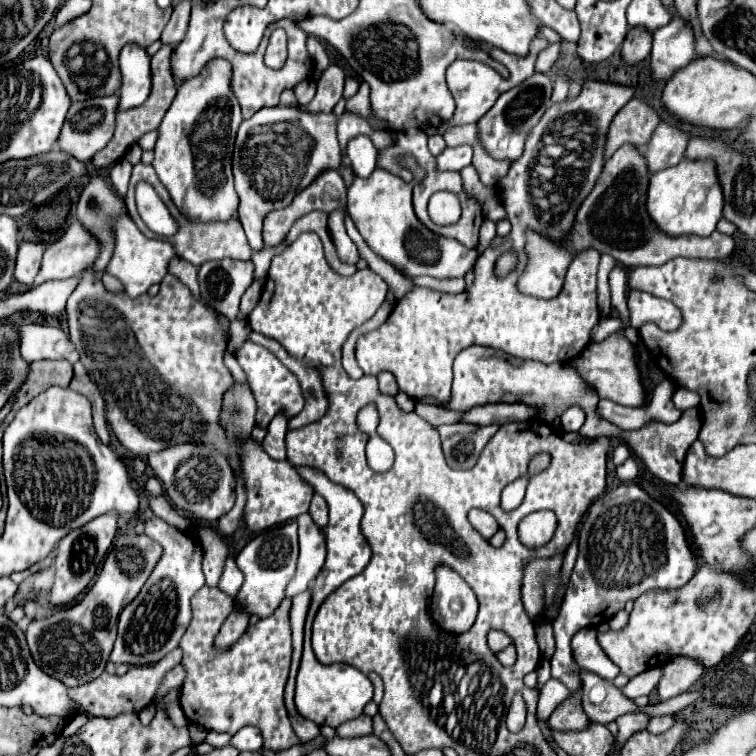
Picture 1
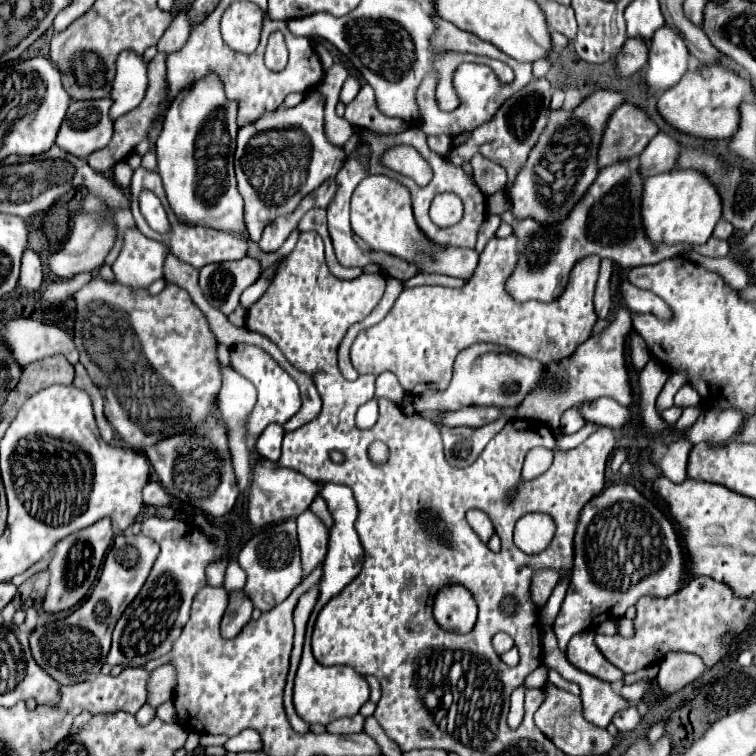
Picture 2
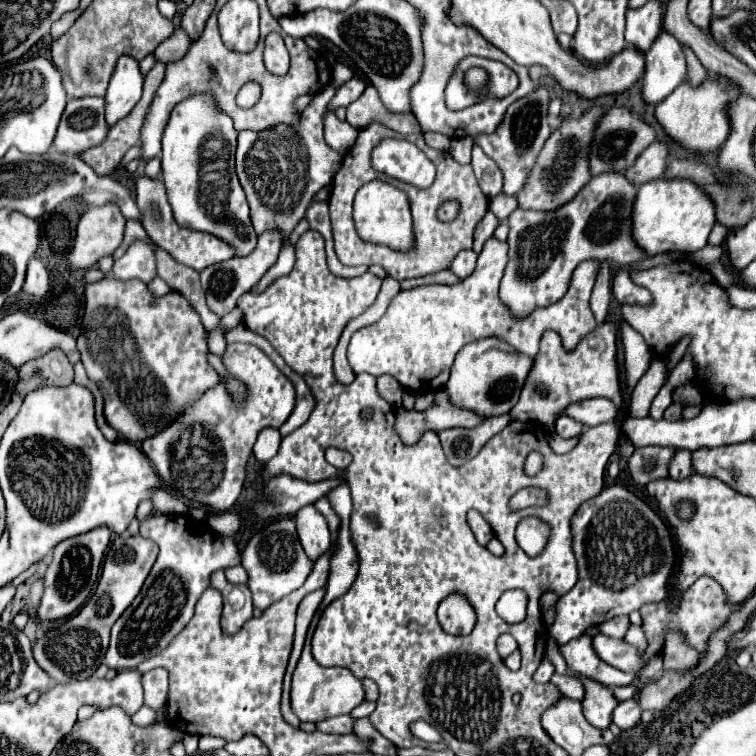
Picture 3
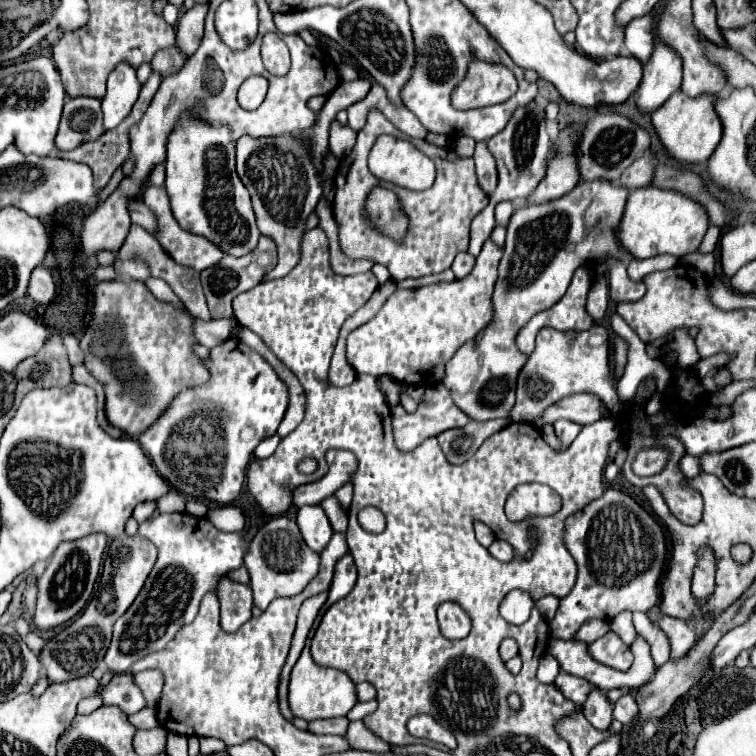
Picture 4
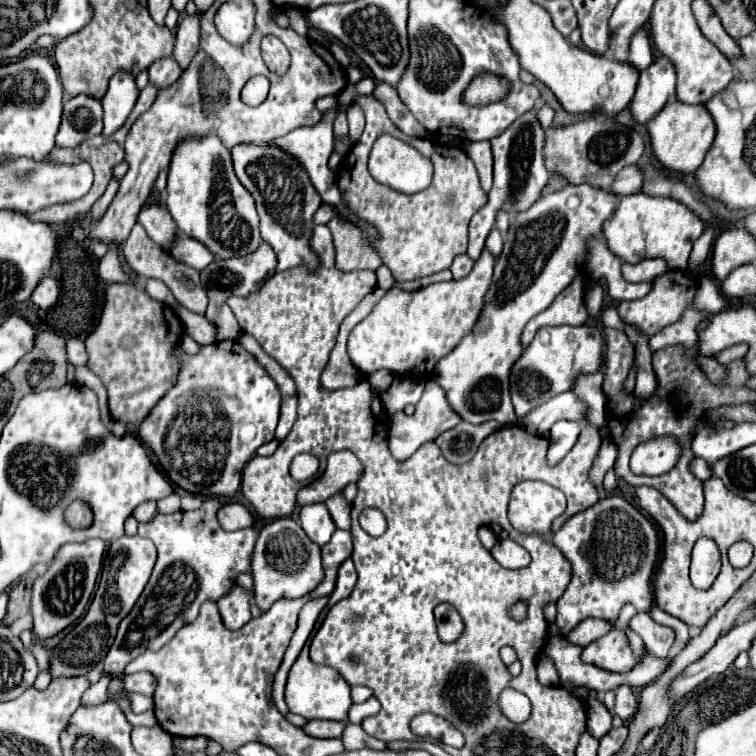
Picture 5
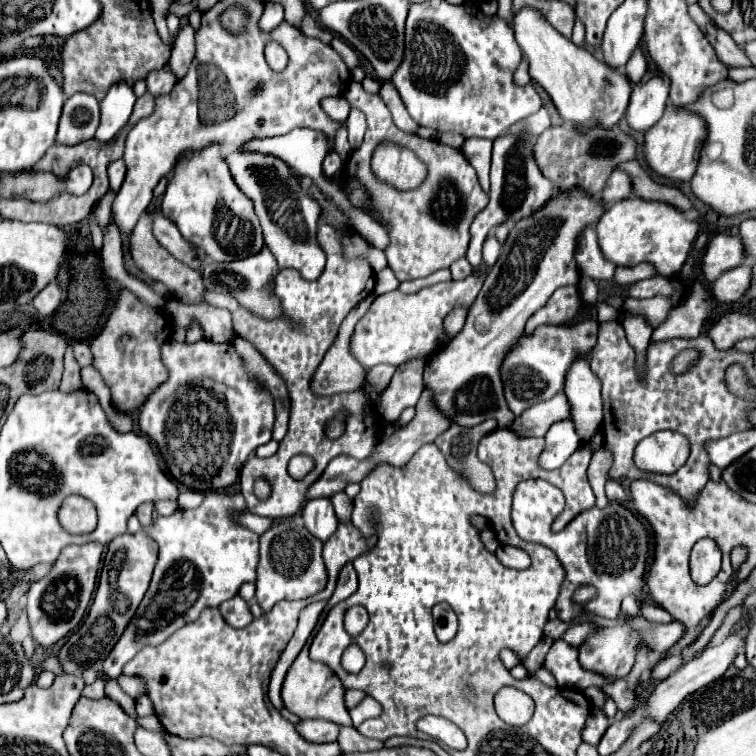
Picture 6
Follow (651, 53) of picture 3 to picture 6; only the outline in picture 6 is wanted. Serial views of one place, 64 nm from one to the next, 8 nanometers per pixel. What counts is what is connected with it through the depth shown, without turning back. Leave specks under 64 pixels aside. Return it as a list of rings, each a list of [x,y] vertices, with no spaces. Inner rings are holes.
[[[648,72],[640,84],[632,86],[630,104],[626,110],[628,126],[636,132],[646,132],[664,114],[668,102],[668,78],[658,72]]]

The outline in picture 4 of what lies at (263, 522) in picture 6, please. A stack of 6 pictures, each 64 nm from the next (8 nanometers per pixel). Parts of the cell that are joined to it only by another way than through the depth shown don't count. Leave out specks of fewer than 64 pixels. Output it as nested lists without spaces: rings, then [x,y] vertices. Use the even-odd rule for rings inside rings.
[[[216,506],[208,512],[208,518],[222,532],[240,532],[246,524],[246,518],[238,506]]]

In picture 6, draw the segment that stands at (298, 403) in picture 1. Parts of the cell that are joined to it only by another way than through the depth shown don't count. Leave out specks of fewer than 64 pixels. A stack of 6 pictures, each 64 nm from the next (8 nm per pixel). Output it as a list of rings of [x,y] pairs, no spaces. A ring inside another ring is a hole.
[[[168,340],[162,344],[162,362],[168,368],[168,382],[160,384],[144,406],[138,410],[138,426],[140,430],[152,438],[162,454],[170,474],[182,482],[184,486],[210,492],[232,486],[238,480],[238,470],[246,462],[246,458],[262,444],[270,442],[272,426],[274,426],[274,406],[272,396],[266,390],[260,390],[254,380],[244,372],[242,360],[236,354],[232,344],[212,344],[208,340],[200,340],[196,344],[180,344]]]

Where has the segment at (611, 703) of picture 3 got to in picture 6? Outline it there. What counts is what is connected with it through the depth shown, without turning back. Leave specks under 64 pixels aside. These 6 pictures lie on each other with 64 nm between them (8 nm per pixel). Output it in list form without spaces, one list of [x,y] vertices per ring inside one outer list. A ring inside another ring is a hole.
[[[594,708],[588,722],[586,722],[586,726],[584,726],[584,730],[582,730],[582,742],[588,742],[588,744],[596,746],[600,742],[602,734],[606,732],[608,724],[610,724],[610,720],[604,716],[604,712]]]

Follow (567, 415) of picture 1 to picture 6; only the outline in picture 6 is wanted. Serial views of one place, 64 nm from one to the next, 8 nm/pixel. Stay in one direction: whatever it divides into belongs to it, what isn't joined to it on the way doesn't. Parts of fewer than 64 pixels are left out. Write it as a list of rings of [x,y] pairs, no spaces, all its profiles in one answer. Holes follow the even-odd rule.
[[[562,420],[550,426],[550,430],[544,436],[546,446],[544,452],[540,454],[540,466],[544,470],[556,470],[560,468],[568,456],[580,446],[580,438],[574,430],[572,420]]]

